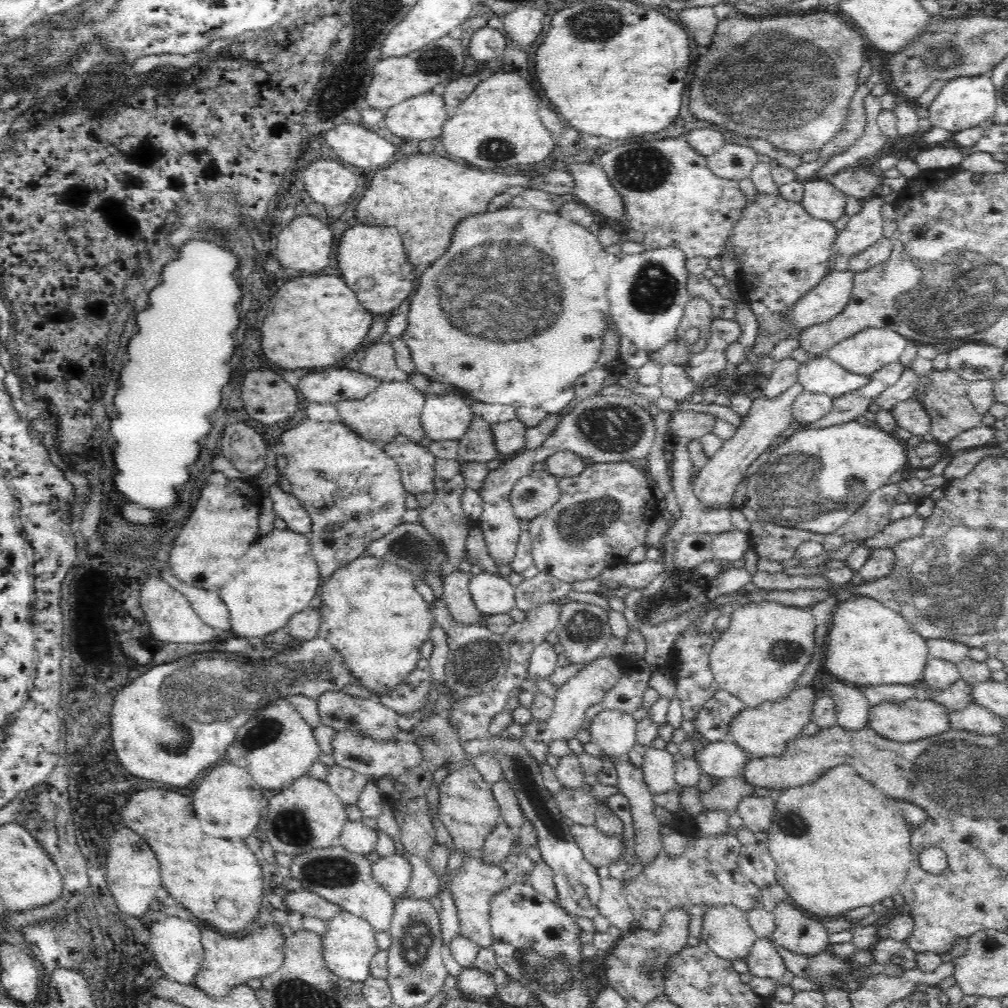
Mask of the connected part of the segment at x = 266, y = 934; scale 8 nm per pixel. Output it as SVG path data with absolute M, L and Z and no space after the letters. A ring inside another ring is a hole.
M267 923L265 927L258 928L251 935L242 938L203 927L201 938L204 962L192 986L206 991L212 999L224 998L232 989L248 985L248 980L261 980L264 976L274 974L285 960L285 936L275 923Z

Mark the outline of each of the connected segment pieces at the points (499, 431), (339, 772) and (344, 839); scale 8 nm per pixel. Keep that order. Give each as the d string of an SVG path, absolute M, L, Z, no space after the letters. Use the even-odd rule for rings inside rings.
M518 419L491 424L496 451L501 454L512 454L524 450L528 428Z
M332 765L327 769L329 771L325 781L346 805L356 805L362 789L366 786L366 783L372 780L368 776L340 765Z
M349 821L342 827L336 844L355 852L367 855L376 850L378 835L374 829L367 828L362 821Z

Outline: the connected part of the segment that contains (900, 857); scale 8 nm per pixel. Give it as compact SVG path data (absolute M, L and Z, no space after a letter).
M846 763L831 768L825 772L817 781L802 786L787 788L776 795L775 809L773 819L769 830L767 831L767 847L777 864L776 880L784 887L784 890L790 895L791 902L804 910L808 914L817 914L824 916L844 916L849 910L858 908L858 906L872 906L876 902L881 903L884 898L891 897L899 892L901 884L905 881L907 867L912 860L911 837L912 826L906 822L902 816L902 809L896 806L896 800L886 795L882 789L874 786L872 783L864 780L854 770L852 765Z

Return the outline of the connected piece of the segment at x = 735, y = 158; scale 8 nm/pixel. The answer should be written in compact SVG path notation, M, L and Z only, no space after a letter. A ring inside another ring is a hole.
M736 143L725 144L716 154L707 157L708 168L728 180L748 178L759 162L758 153L752 147Z

